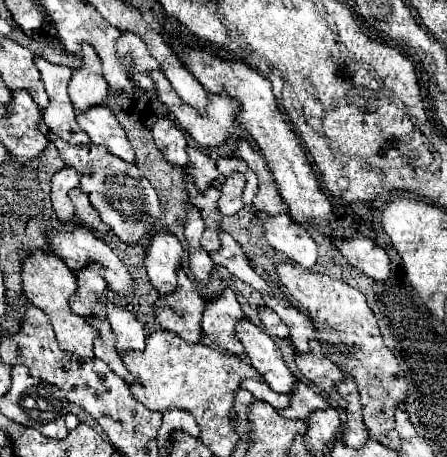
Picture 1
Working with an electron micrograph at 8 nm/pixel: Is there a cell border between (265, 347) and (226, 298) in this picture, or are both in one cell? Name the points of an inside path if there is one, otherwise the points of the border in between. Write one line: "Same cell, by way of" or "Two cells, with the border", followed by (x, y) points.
Two cells, with the border (243, 353), (242, 342), (238, 339), (238, 336), (234, 331), (234, 327), (236, 326), (236, 323), (238, 323), (238, 321), (241, 321), (245, 316)

